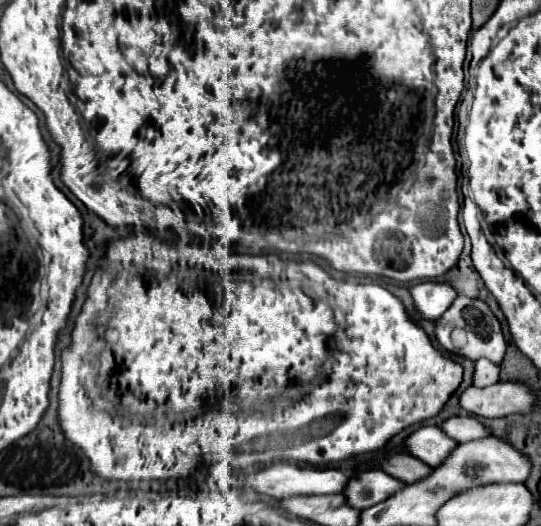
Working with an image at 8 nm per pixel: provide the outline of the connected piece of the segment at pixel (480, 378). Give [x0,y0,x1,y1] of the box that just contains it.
[474,358,500,386]

